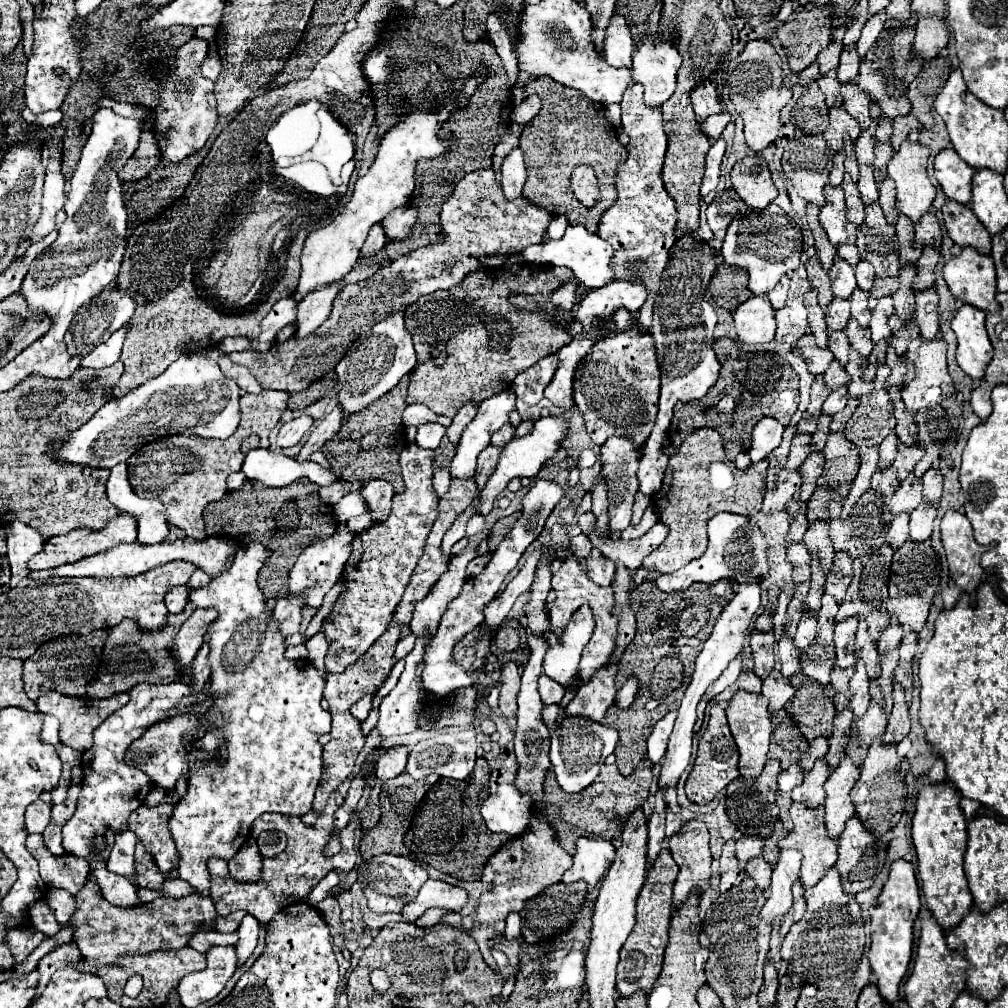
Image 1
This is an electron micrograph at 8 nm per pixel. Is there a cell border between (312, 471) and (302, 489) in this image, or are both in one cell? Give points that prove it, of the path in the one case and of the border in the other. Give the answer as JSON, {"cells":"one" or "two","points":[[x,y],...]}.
{"cells":"two","points":[[249,480],[259,481],[268,487],[280,488],[287,487],[290,483],[302,477],[307,477],[316,485],[319,485],[319,487]]}

